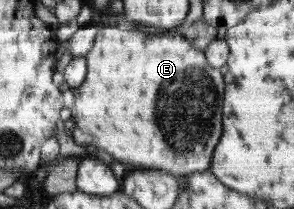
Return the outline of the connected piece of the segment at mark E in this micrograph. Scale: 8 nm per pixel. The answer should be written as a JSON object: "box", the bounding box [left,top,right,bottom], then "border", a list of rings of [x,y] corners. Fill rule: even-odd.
{"box":[72,25,224,177],"border":[[[100,25],[93,43],[85,55],[87,74],[82,82],[82,85],[73,88],[72,102],[74,107],[74,114],[76,124],[80,127],[80,131],[84,135],[90,137],[90,143],[108,151],[114,159],[120,159],[124,163],[128,163],[126,167],[133,168],[133,170],[160,170],[174,177],[190,176],[196,171],[207,171],[210,168],[210,161],[213,161],[212,153],[215,152],[214,147],[223,133],[223,109],[222,97],[224,97],[224,77],[218,71],[218,68],[211,66],[208,59],[205,57],[205,52],[199,50],[194,46],[184,35],[182,35],[176,28],[170,30],[159,31],[159,33],[146,33],[137,29],[130,29],[126,27]]]}

